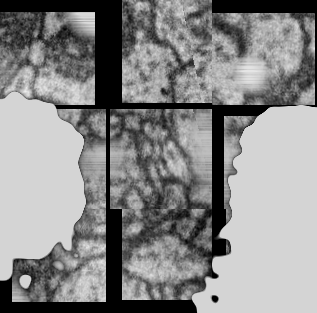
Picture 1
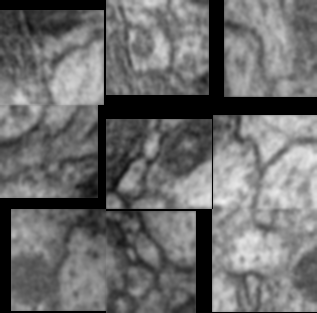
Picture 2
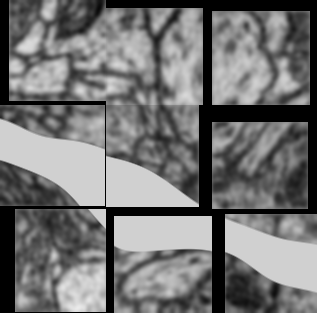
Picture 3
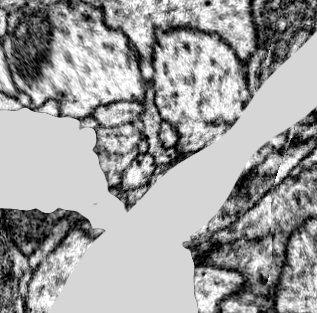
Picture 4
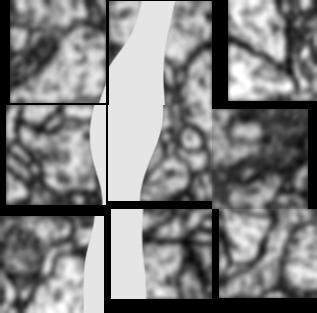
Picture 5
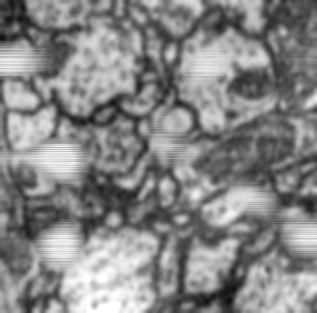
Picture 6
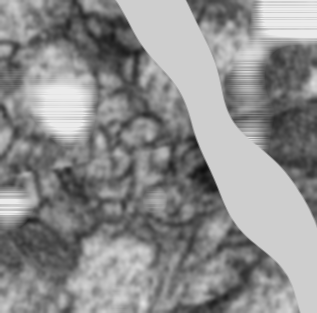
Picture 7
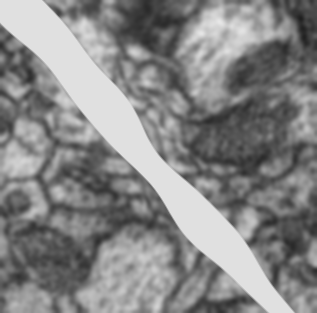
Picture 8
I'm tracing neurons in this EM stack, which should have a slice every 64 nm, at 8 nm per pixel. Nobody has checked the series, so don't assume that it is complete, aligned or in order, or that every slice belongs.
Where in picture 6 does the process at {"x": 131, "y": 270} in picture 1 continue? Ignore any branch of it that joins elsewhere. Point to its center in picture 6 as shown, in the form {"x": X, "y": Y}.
{"x": 209, "y": 270}

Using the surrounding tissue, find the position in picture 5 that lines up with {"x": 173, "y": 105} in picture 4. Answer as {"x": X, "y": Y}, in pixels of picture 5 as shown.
{"x": 193, "y": 113}

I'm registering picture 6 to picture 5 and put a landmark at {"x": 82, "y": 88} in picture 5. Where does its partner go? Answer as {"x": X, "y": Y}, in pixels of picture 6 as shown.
{"x": 119, "y": 76}

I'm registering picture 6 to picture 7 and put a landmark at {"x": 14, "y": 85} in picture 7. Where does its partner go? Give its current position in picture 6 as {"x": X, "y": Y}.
{"x": 52, "y": 74}

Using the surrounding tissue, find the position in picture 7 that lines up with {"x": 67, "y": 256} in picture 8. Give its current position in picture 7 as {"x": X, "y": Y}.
{"x": 57, "y": 248}

